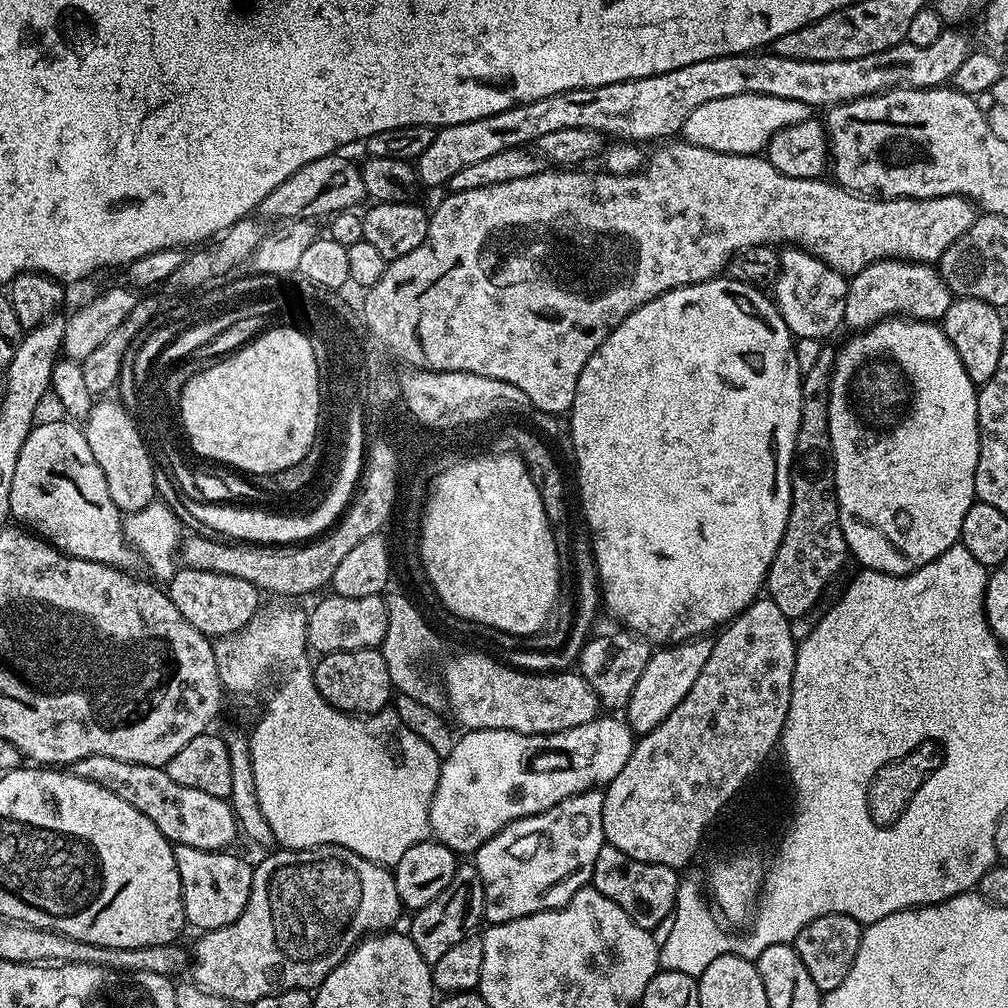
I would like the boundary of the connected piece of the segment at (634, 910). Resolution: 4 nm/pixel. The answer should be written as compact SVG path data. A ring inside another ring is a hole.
M604 843L598 850L598 862L594 862L594 870L590 881L591 887L596 888L610 902L618 902L638 926L653 930L667 916L672 915L676 907L676 886L678 872L675 868L667 868L661 864L643 864L618 850L614 845Z

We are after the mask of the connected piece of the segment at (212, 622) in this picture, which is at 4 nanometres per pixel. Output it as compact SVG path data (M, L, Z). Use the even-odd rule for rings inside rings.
M177 567L166 581L166 591L170 602L178 606L178 614L182 614L182 618L186 618L194 630L209 638L229 636L242 630L262 607L259 588L242 578L234 578L230 574L214 574L210 570Z

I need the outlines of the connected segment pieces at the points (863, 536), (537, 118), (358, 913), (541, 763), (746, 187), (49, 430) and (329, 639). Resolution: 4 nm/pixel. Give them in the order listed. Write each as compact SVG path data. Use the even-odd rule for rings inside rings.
M889 318L878 322L870 329L857 331L844 345L839 345L836 365L832 367L828 395L830 442L834 454L836 501L842 534L848 543L851 559L853 561L856 559L861 569L878 570L891 576L908 576L922 566L934 562L934 558L938 558L943 552L950 550L950 546L958 543L962 521L966 518L966 510L970 510L970 506L976 500L974 474L978 470L978 450L980 449L977 391L977 384L972 381L970 374L966 374L966 366L962 366L962 358L958 358L958 350L950 342L950 338L939 323L911 318Z
M956 26L945 27L938 39L930 42L930 46L914 46L907 42L882 50L878 54L866 54L866 58L850 58L842 62L802 62L794 58L775 56L770 50L743 52L741 56L719 56L710 58L706 62L690 62L690 66L682 66L678 70L670 70L662 74L654 74L646 78L634 78L614 82L597 88L579 88L566 90L558 94L550 94L546 98L538 98L534 102L519 104L513 108L502 110L498 114L490 114L486 118L478 118L474 122L461 124L446 124L437 131L434 142L422 150L420 157L414 161L414 167L419 183L428 188L447 185L458 170L472 165L501 150L522 148L535 145L542 134L551 134L553 130L567 128L585 128L616 138L625 138L630 142L645 142L644 140L660 140L672 138L675 134L683 133L686 118L698 110L706 102L714 102L718 98L734 98L738 94L762 94L774 98L786 98L794 102L802 102L813 109L827 109L837 104L849 104L852 100L866 96L876 96L879 92L888 92L892 88L939 88L947 85L958 74L958 66L966 62L970 45L968 36Z
M327 844L326 846L318 846L317 848L307 848L306 850L276 850L268 856L259 865L258 863L252 869L252 885L250 886L250 898L246 902L246 910L242 910L242 914L238 914L238 918L234 918L234 922L230 922L230 926L222 926L218 930L210 930L203 933L199 938L200 941L190 948L190 973L191 979L200 988L205 988L207 992L213 992L222 997L222 999L231 1002L233 1005L244 1004L250 1006L258 998L266 998L270 994L281 991L285 988L306 988L315 989L323 980L328 977L330 970L334 970L334 966L348 957L348 953L369 934L379 934L385 930L391 929L392 924L399 918L402 913L402 905L398 898L398 886L396 885L396 877L383 864L375 864L366 858L362 858L358 854L354 854L354 850L346 850L342 846L334 846Z
M600 714L596 719L586 722L582 726L574 726L570 730L562 730L554 734L542 734L541 736L531 736L530 734L518 734L514 730L494 730L493 728L474 728L463 733L464 737L457 739L450 751L450 756L441 759L440 777L438 778L438 786L434 790L434 798L430 802L430 822L428 827L431 835L440 843L447 846L449 850L457 854L475 854L487 840L494 838L494 834L498 834L510 822L514 822L518 818L526 818L538 814L542 810L550 810L550 806L554 806L558 802L562 802L566 798L570 798L574 794L582 794L583 792L591 792L593 790L603 789L618 774L618 770L622 770L622 766L626 766L626 762L630 758L634 747L634 733L623 719L615 720L615 715Z
M676 142L665 143L660 146L665 148L658 149L653 156L649 155L644 167L633 176L615 176L603 170L542 170L530 178L514 178L514 182L498 182L478 190L462 190L445 195L445 200L436 209L431 209L422 246L414 246L410 254L402 254L402 258L391 261L376 285L363 293L363 322L365 320L368 323L369 330L398 359L408 363L405 365L429 368L435 372L473 372L486 378L498 378L518 386L536 412L564 414L571 409L574 394L578 390L578 378L586 362L590 362L594 350L598 350L605 338L630 314L634 314L638 306L675 288L717 279L727 269L733 256L751 244L804 248L826 262L826 266L838 270L845 278L851 278L879 260L919 260L921 264L939 261L940 256L946 254L946 250L954 246L954 242L958 242L966 230L970 230L978 215L972 201L965 196L935 196L921 200L873 198L849 192L828 178L790 178L774 170L774 166L770 166L770 162L760 154L739 156L706 150L687 142L672 143Z
M67 419L64 420L37 423L24 440L14 466L14 476L10 478L8 511L11 519L17 525L31 530L40 539L48 541L53 548L67 556L98 562L131 573L132 567L138 564L138 557L124 537L122 514L114 506L110 490L106 490L106 478L98 462L94 462L94 454L90 454L90 446L83 431L77 425L75 428L74 425L67 424L72 423Z
M324 594L313 606L308 618L308 648L313 653L325 654L334 651L366 650L380 648L387 628L387 602L383 595L372 597L340 597ZM328 595L328 596L324 596Z

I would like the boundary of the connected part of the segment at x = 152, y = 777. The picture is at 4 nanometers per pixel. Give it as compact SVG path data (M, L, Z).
M90 754L71 765L70 772L73 776L85 779L86 782L92 782L94 786L102 786L102 790L110 790L110 794L118 794L122 802L130 802L134 810L146 814L146 818L150 818L150 822L154 822L154 826L162 830L164 837L173 846L181 844L207 852L219 852L227 849L232 839L237 839L236 816L228 800L214 798L212 794L205 794L202 790L193 790L190 786L178 786L178 782L174 782L174 778L170 778L170 774L166 774L163 768L122 762L118 758L110 758L110 754Z

